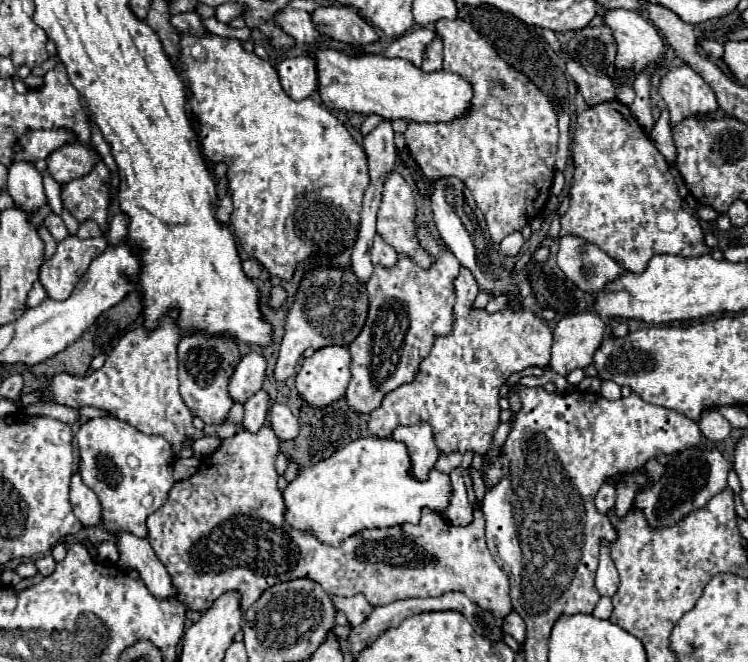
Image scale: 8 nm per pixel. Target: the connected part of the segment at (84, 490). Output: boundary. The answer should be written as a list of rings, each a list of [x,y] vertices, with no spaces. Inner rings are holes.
[[[76,472],[72,476],[72,482],[70,482],[70,502],[74,506],[76,518],[84,526],[98,526],[100,524],[100,502],[96,498],[96,494],[92,492],[92,488],[88,488],[80,480],[80,472]]]

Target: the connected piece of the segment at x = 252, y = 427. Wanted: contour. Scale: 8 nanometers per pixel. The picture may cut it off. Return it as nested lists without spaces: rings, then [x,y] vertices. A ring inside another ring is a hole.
[[[266,390],[252,394],[244,404],[244,420],[242,420],[244,430],[258,432],[258,428],[268,422],[268,408],[270,408],[270,396]]]

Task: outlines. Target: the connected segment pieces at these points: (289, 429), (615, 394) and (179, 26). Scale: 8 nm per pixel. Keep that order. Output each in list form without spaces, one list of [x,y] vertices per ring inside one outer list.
[[[272,404],[270,408],[270,426],[274,428],[276,436],[280,440],[292,440],[300,432],[300,422],[298,418],[290,412],[286,404]]]
[[[604,380],[604,382],[602,382],[600,394],[602,394],[604,398],[608,398],[608,400],[618,400],[618,398],[622,396],[622,394],[620,394],[620,386],[618,386],[616,382],[612,382],[612,380]]]
[[[184,12],[184,14],[172,16],[172,26],[174,26],[180,34],[192,34],[192,36],[202,36],[202,34],[206,34],[206,28],[204,28],[202,18],[198,16],[198,12]]]

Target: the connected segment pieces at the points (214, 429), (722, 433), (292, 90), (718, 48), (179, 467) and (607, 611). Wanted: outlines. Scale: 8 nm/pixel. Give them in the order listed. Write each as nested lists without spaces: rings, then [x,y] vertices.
[[[222,424],[222,426],[206,426],[204,434],[228,434],[228,436],[234,436],[240,430],[242,430],[240,424]]]
[[[704,410],[698,424],[700,424],[700,432],[712,442],[724,440],[732,430],[730,422],[718,410]]]
[[[310,56],[286,58],[276,66],[280,84],[292,100],[304,100],[318,88],[316,64]]]
[[[698,38],[698,46],[700,46],[710,58],[714,58],[714,60],[722,58],[722,52],[724,52],[722,44],[718,44],[718,42],[714,42],[714,40],[708,40],[708,38]]]
[[[195,457],[178,459],[174,462],[173,477],[175,481],[189,478],[196,473],[196,468],[198,468],[198,460]]]
[[[602,596],[600,600],[598,600],[598,604],[596,604],[596,608],[594,608],[594,612],[592,612],[596,618],[602,618],[602,620],[608,620],[610,618],[610,614],[612,614],[612,600],[610,598],[606,598],[606,596]]]

